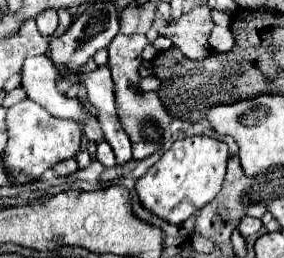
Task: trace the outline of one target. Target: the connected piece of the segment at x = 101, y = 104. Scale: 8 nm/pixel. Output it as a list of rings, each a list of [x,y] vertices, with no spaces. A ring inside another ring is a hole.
[[[99,65],[91,73],[73,73],[73,77],[57,77],[57,89],[67,93],[71,85],[83,83],[87,87],[87,99],[95,107],[99,125],[105,133],[107,143],[113,147],[117,163],[125,163],[131,159],[131,141],[123,131],[119,117],[115,113],[115,97],[113,97],[113,79],[109,73],[109,65]]]

